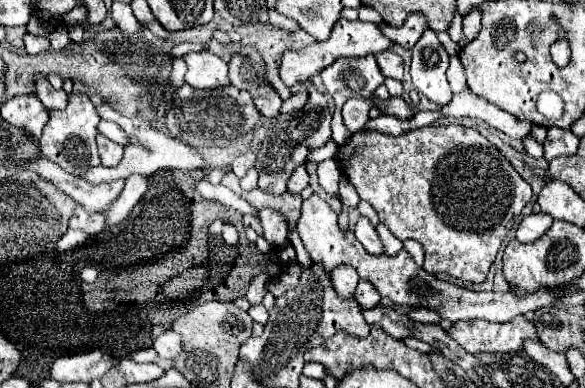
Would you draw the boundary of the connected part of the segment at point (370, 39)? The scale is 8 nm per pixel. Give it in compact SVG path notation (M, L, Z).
M337 20L333 30L331 30L331 38L327 42L315 42L303 50L289 50L281 56L279 60L279 78L283 80L283 84L297 84L299 80L311 78L315 76L315 72L321 72L323 68L327 68L329 64L333 64L337 58L359 58L359 56L367 56L367 54L375 54L375 52L383 52L391 46L393 42L387 40L379 28L371 22L361 22L361 20Z

